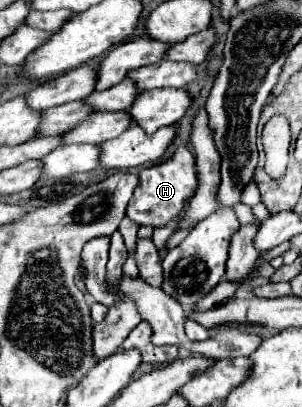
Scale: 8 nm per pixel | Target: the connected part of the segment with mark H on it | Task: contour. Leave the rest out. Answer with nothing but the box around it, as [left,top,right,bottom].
[126,146,198,228]

